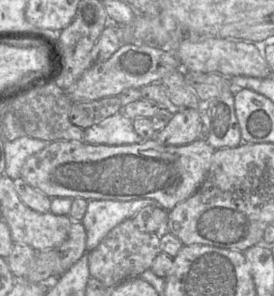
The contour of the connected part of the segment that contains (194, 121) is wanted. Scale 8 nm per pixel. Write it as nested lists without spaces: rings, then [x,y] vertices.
[[[198,108],[178,109],[166,127],[154,138],[165,146],[182,146],[202,136],[201,114]]]

